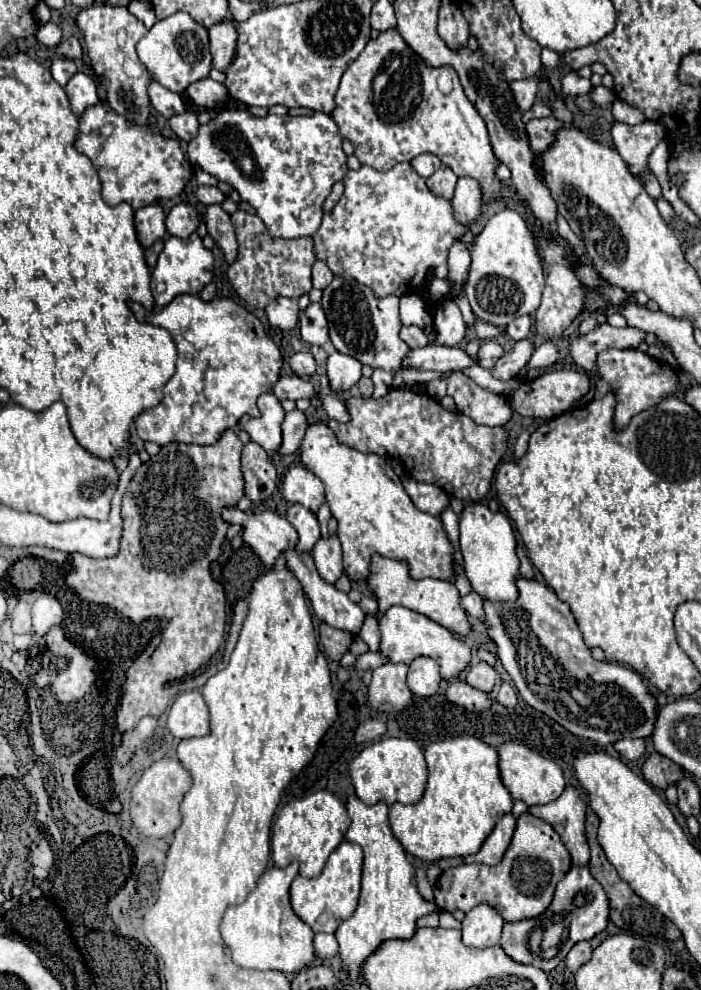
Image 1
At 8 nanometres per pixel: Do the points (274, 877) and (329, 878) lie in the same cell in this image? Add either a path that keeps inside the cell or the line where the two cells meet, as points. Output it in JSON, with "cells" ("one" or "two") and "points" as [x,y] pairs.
{"cells":"two","points":[[299,874],[292,881],[290,887],[291,906],[294,913],[315,934]]}

